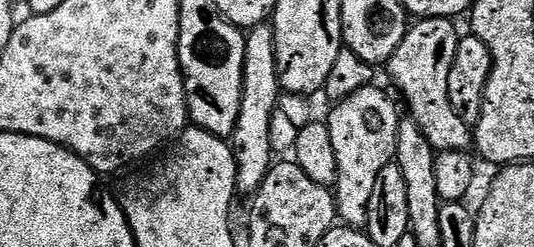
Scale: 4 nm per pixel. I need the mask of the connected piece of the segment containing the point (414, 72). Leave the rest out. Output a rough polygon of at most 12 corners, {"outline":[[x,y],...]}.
{"outline":[[418,19],[385,66],[436,152],[466,151],[449,104],[461,31]]}

